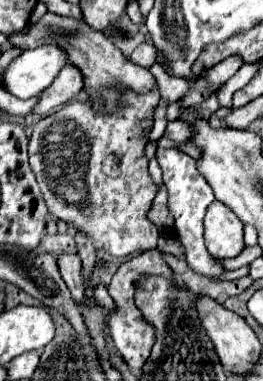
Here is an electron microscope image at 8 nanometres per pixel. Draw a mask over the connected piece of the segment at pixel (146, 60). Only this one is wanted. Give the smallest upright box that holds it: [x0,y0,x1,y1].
[128,42,156,70]

